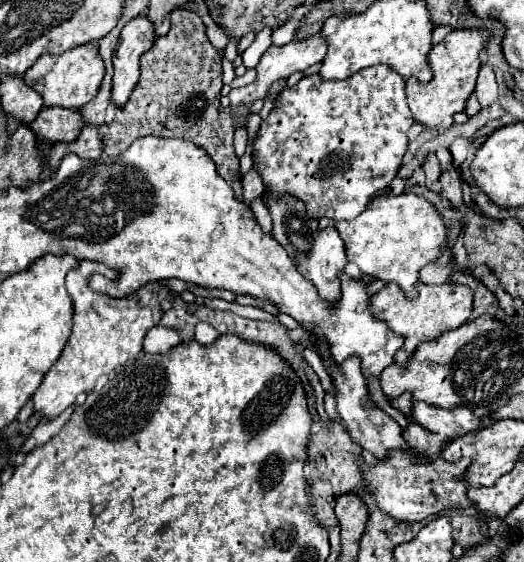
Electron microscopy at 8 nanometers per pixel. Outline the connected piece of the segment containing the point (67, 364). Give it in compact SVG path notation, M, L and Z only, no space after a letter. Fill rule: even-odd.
M81 261L77 269L67 273L67 291L75 307L73 333L61 353L61 359L51 367L33 395L35 411L43 413L43 417L49 419L55 419L59 413L71 407L79 393L93 391L95 381L101 375L109 375L117 365L123 365L129 357L141 353L143 337L161 321L161 301L169 296L169 289L159 283L147 283L129 297L111 297L107 293L97 293L89 287L89 277L93 273L103 273L107 279L119 277L119 271L95 261Z

